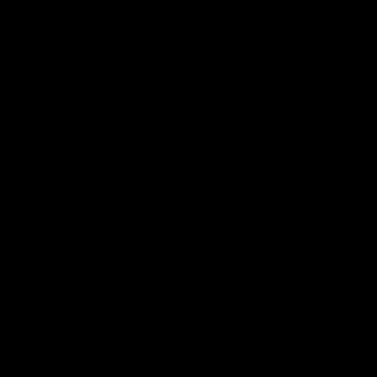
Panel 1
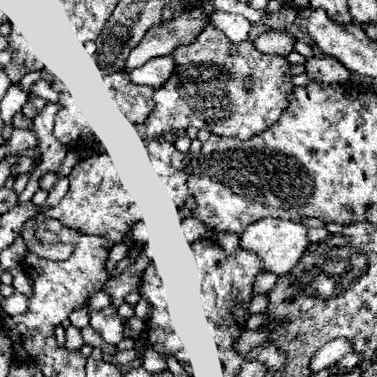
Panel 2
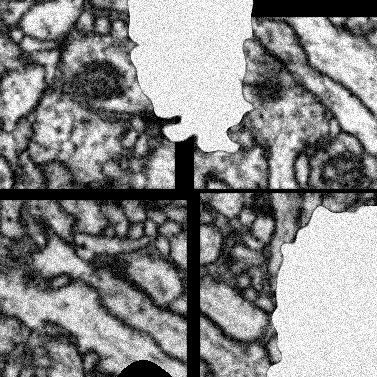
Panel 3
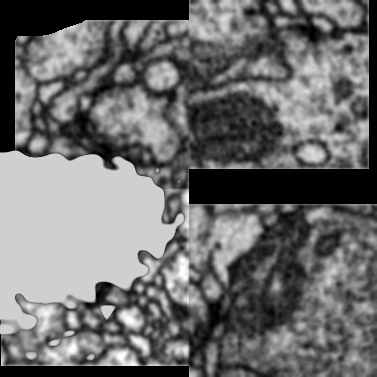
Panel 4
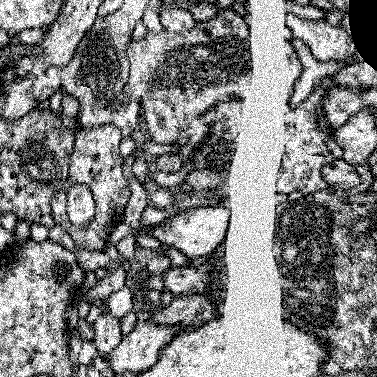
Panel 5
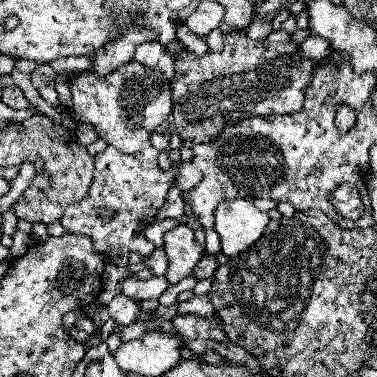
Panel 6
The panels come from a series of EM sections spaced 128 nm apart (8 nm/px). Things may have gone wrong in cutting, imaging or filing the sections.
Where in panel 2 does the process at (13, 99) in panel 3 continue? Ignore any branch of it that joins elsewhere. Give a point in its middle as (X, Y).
(351, 45)

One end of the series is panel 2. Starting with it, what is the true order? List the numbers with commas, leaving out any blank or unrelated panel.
2, 4, 6, 5, 3

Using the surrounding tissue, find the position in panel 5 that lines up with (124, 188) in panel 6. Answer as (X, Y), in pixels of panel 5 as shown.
(100, 167)

